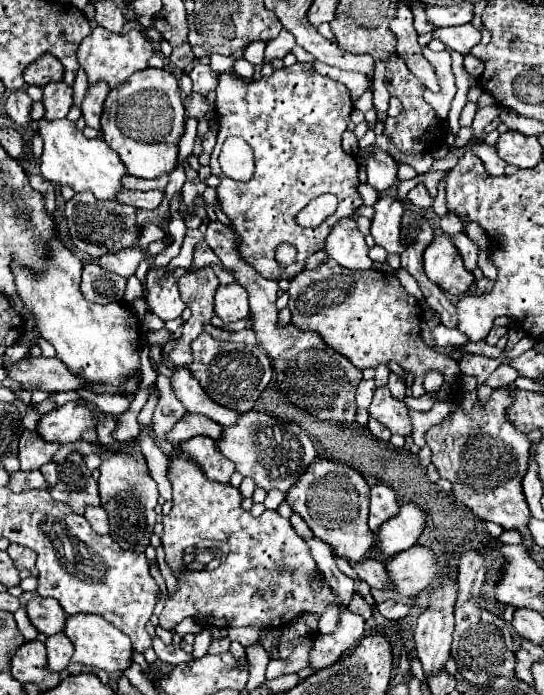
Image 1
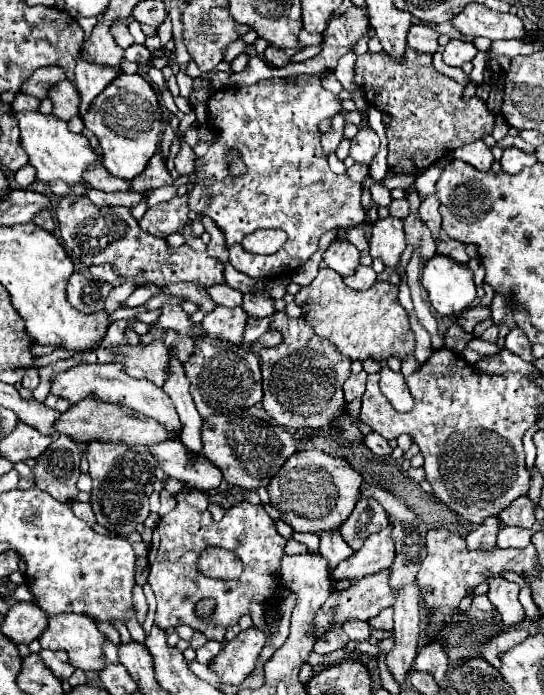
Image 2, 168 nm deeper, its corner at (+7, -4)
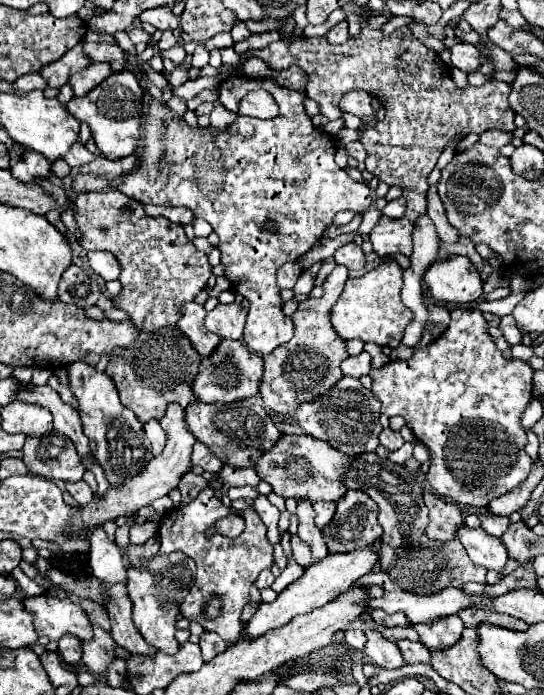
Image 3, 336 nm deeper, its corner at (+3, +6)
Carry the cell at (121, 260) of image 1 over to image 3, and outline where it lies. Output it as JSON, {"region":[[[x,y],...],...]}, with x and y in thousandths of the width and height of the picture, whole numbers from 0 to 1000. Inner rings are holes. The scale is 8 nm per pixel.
{"region":[[[165,361],[162,364],[162,378],[195,404],[217,401],[217,396],[221,396],[221,378],[199,361]]]}

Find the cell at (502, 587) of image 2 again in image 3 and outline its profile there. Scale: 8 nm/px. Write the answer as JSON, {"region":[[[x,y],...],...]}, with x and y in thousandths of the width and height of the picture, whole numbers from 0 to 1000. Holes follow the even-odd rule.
{"region":[[[846,755],[846,778],[860,796],[860,801],[875,813],[890,813],[893,819],[919,822],[930,813],[934,793],[915,773],[890,767],[890,761],[864,761],[860,755]]]}

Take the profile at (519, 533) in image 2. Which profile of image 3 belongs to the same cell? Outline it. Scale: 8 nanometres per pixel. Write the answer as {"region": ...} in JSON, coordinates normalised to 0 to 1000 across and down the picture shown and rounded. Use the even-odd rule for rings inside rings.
{"region":[[[897,735],[879,741],[879,747],[882,747],[882,758],[908,773],[923,773],[923,767],[934,761],[934,753],[938,753],[938,744],[912,744]]]}

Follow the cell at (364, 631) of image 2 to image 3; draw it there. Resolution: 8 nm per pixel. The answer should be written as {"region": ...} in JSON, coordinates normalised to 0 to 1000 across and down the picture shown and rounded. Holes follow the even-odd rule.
{"region":[[[673,905],[669,911],[676,917],[669,942],[676,942],[684,948],[684,954],[691,954],[702,963],[732,963],[732,960],[746,957],[739,940],[724,922],[706,919],[695,908],[684,908],[684,905]]]}

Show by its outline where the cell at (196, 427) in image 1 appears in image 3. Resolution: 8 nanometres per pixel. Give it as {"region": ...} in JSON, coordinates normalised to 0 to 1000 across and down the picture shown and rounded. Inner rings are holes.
{"region":[[[305,468],[290,476],[261,476],[235,502],[213,502],[213,514],[202,514],[195,534],[210,545],[224,580],[268,609],[276,603],[298,603],[309,580],[327,580],[342,588],[353,577],[364,577],[360,568],[353,568],[353,548],[368,519],[371,514],[353,494],[346,494],[346,485],[338,485],[324,468]]]}

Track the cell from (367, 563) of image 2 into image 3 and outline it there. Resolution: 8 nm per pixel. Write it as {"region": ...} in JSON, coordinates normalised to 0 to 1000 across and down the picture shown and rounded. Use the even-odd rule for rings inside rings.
{"region":[[[676,787],[673,793],[643,793],[643,796],[618,796],[618,799],[603,799],[596,801],[592,807],[577,810],[574,816],[566,816],[559,822],[559,827],[551,833],[544,833],[537,842],[529,842],[504,868],[482,868],[474,873],[474,879],[467,882],[467,888],[460,891],[456,902],[452,902],[452,919],[471,919],[478,914],[485,914],[489,908],[496,905],[507,905],[507,902],[518,902],[526,899],[533,891],[540,891],[544,885],[555,885],[555,882],[570,882],[585,873],[592,873],[596,868],[610,865],[614,859],[621,859],[625,853],[640,850],[651,836],[673,824],[684,822],[688,810],[695,807],[695,799]]]}

